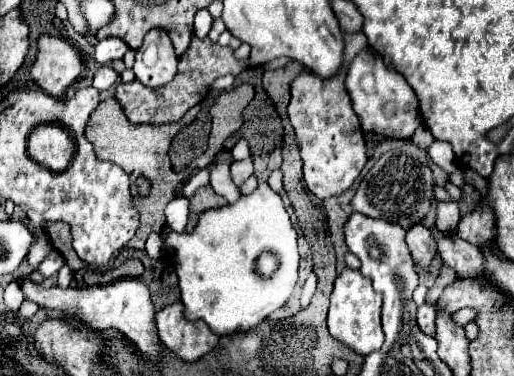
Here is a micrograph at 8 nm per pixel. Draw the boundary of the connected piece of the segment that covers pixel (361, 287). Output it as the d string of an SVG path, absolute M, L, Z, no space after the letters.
M346 267L336 277L334 283L334 291L330 297L330 311L328 311L328 329L336 341L344 343L348 349L366 357L378 351L384 343L384 331L380 325L380 307L382 307L382 299L380 293L372 289L372 279L364 277L360 271Z

